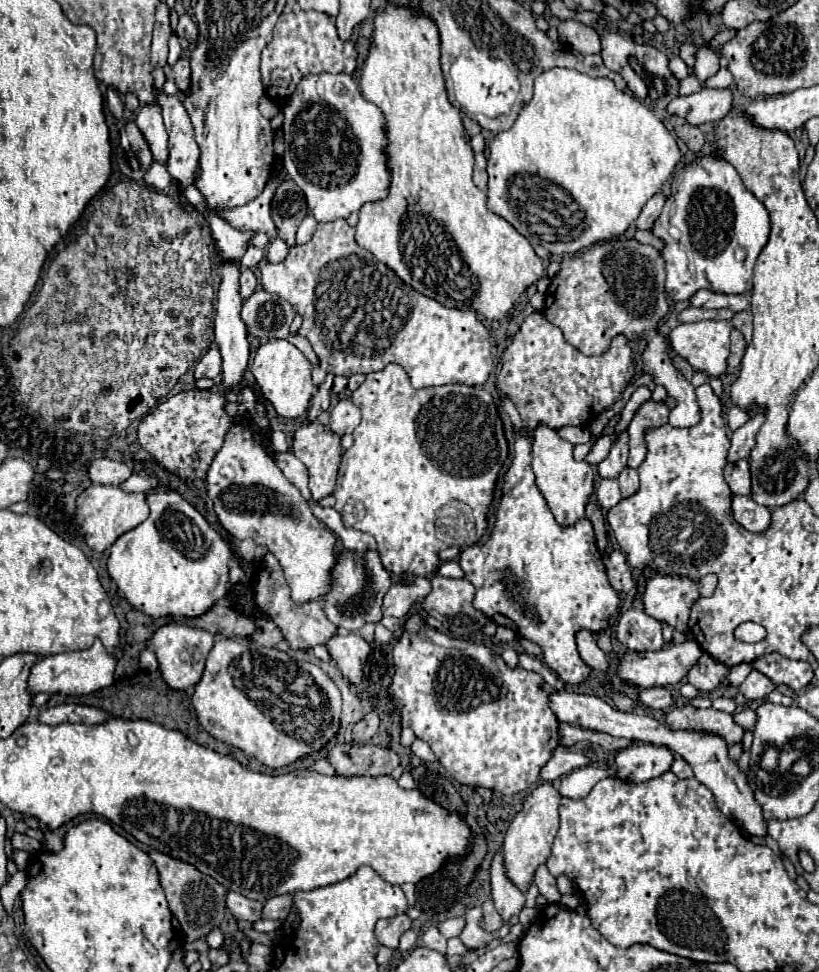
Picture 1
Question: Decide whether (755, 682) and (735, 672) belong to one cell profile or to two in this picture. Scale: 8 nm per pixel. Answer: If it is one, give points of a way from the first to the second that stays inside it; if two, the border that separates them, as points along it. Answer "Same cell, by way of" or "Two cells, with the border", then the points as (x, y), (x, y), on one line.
Two cells, with the border (739, 688), (739, 686), (746, 680), (746, 677), (748, 677), (748, 675), (753, 670)

